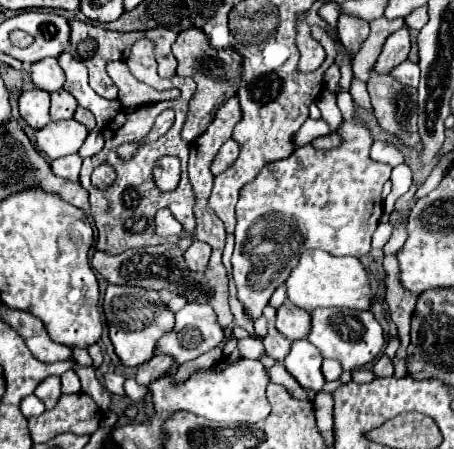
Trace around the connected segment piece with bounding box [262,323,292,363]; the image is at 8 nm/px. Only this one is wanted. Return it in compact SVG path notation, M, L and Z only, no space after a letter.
M270 323L270 325L268 325L268 335L262 339L262 343L264 343L266 351L268 351L278 363L282 363L284 357L288 355L288 351L290 351L290 343L292 343L292 341L286 339L284 335L280 335L278 329Z

